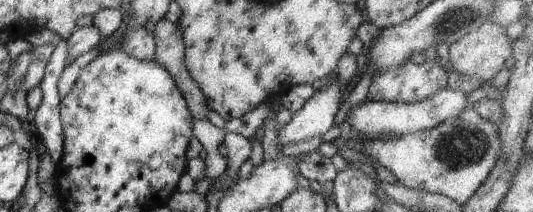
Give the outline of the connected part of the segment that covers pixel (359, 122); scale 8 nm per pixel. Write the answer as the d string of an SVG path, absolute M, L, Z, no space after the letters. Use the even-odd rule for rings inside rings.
M454 83L444 90L436 92L434 97L422 100L418 103L400 104L394 102L368 102L353 106L345 119L352 128L356 128L362 134L371 137L384 137L384 134L391 137L404 136L411 133L430 130L450 118L456 118L460 112L467 109L468 94L464 94L455 87Z

